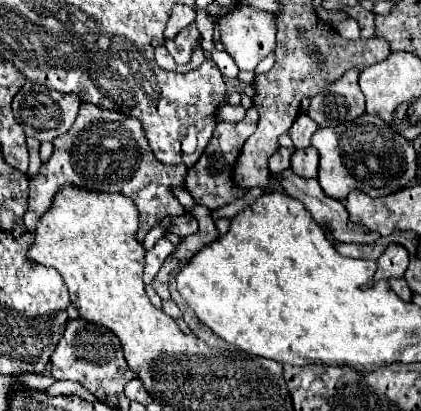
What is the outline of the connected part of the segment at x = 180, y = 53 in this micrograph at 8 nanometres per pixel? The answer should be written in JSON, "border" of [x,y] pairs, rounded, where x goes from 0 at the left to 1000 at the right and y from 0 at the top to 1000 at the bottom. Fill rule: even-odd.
{"border":[[[451,58],[447,68],[437,68],[432,78],[423,78],[409,97],[394,97],[390,112],[399,117],[399,127],[409,131],[409,141],[423,151],[423,156],[442,156],[456,136],[456,122],[461,122],[461,107],[470,107],[475,97],[475,83],[466,73],[461,58]]]}

